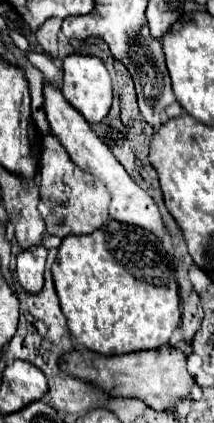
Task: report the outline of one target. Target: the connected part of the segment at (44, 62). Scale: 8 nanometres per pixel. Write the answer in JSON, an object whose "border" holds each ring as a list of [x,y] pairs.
{"border":[[[33,51],[31,53],[27,53],[27,59],[35,65],[35,67],[39,67],[41,71],[43,71],[43,77],[45,77],[45,81],[57,81],[59,79],[59,75],[61,75],[61,71],[55,67],[55,63],[47,57],[47,55],[35,55]]]}

